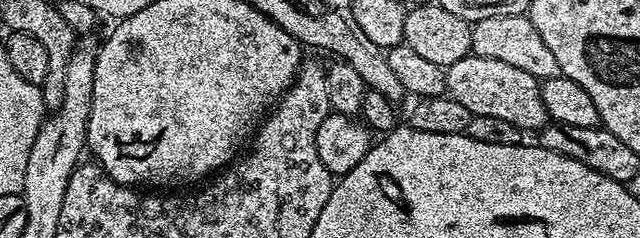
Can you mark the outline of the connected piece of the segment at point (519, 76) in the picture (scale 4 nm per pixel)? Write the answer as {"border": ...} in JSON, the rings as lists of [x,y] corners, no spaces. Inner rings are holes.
{"border":[[[467,55],[446,68],[445,87],[446,93],[462,103],[473,116],[506,119],[522,132],[540,131],[548,123],[540,81],[507,62]]]}

